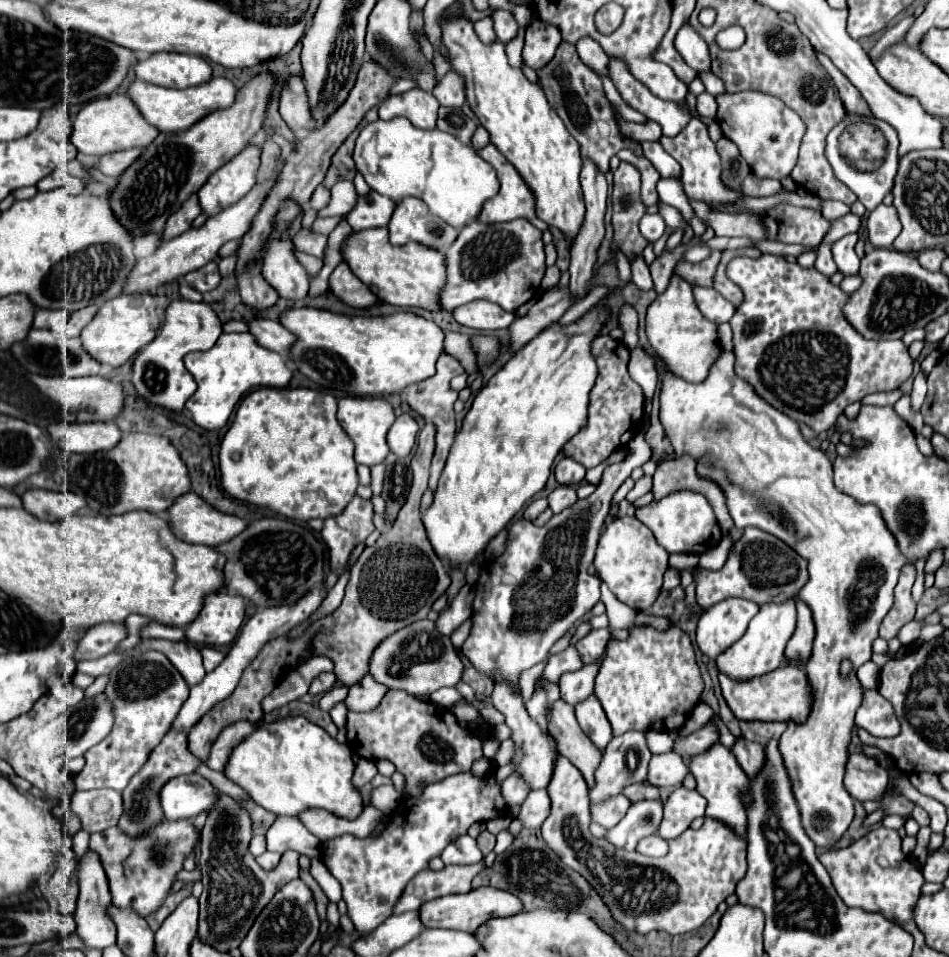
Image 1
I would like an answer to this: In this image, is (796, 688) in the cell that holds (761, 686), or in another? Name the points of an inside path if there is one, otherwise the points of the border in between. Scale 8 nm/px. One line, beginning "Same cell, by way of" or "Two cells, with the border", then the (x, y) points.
Same cell, by way of (779, 691)

